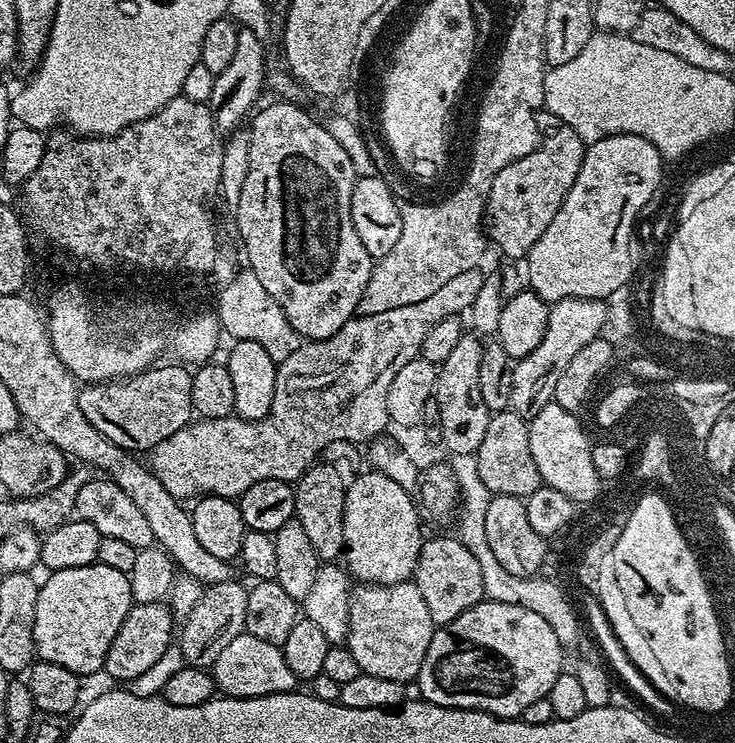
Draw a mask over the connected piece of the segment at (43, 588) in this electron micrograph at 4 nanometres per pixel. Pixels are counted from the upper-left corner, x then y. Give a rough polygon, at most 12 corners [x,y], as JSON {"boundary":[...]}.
{"boundary":[[97,562],[40,584],[37,657],[99,673],[134,603]]}

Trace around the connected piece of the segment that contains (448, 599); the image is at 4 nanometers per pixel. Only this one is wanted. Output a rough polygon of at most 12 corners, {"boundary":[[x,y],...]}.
{"boundary":[[455,535],[425,539],[414,582],[433,625],[485,599]]}

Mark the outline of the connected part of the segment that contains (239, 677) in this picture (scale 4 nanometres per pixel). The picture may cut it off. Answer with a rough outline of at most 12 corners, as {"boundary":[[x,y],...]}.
{"boundary":[[240,632],[210,665],[224,696],[290,692],[281,645]]}

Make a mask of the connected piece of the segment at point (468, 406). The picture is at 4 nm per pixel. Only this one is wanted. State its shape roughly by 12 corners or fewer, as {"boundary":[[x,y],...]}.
{"boundary":[[458,338],[438,365],[439,443],[452,456],[482,446],[492,413],[478,374],[485,345]]}

